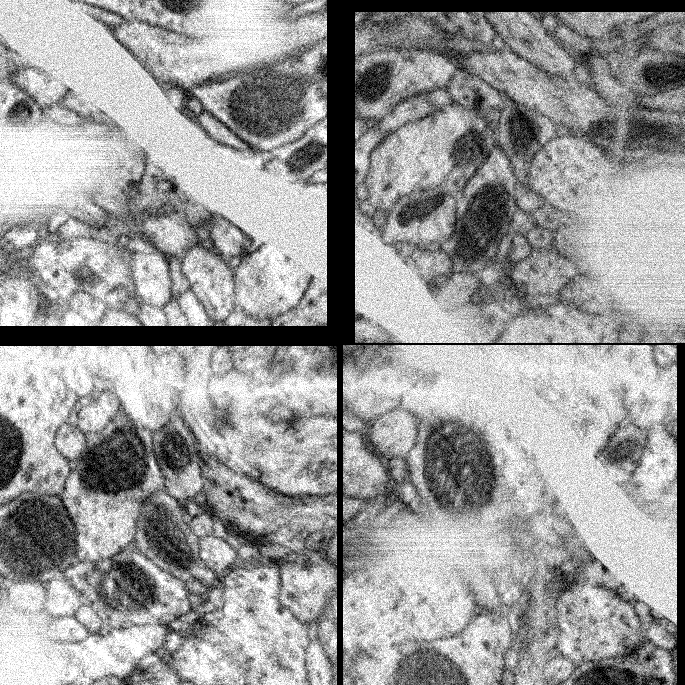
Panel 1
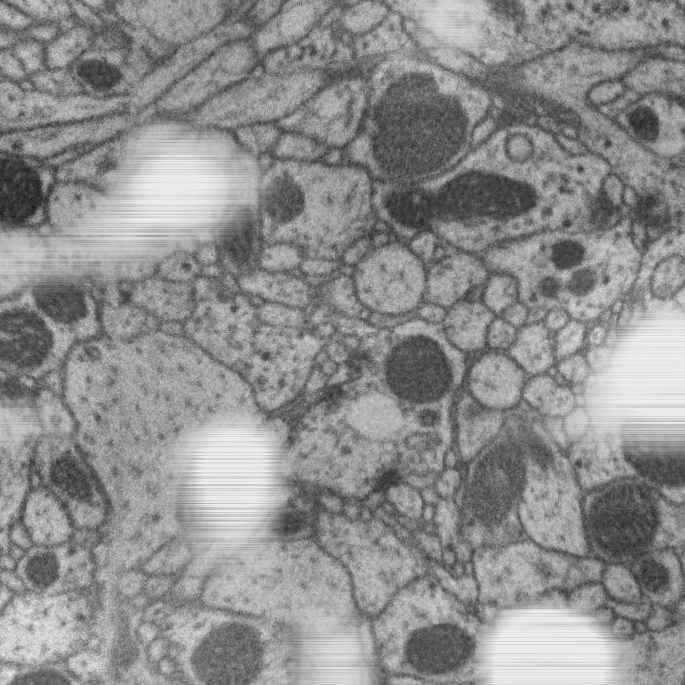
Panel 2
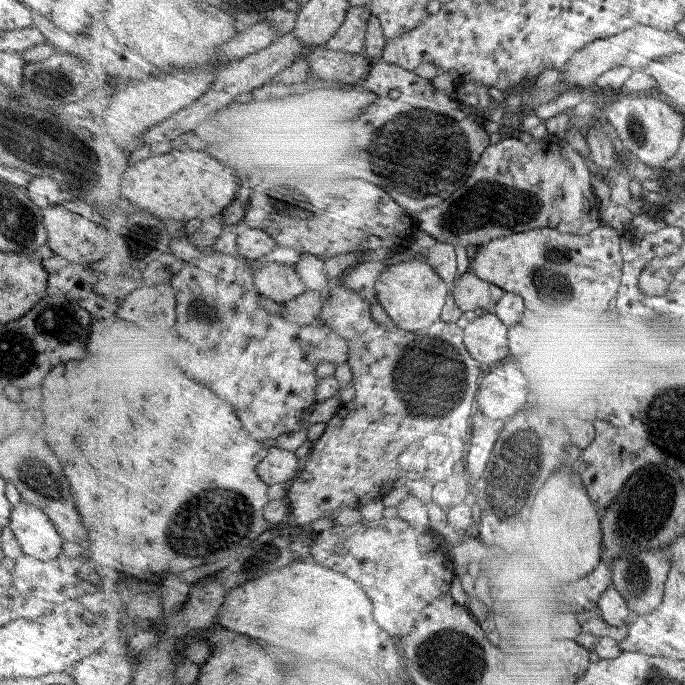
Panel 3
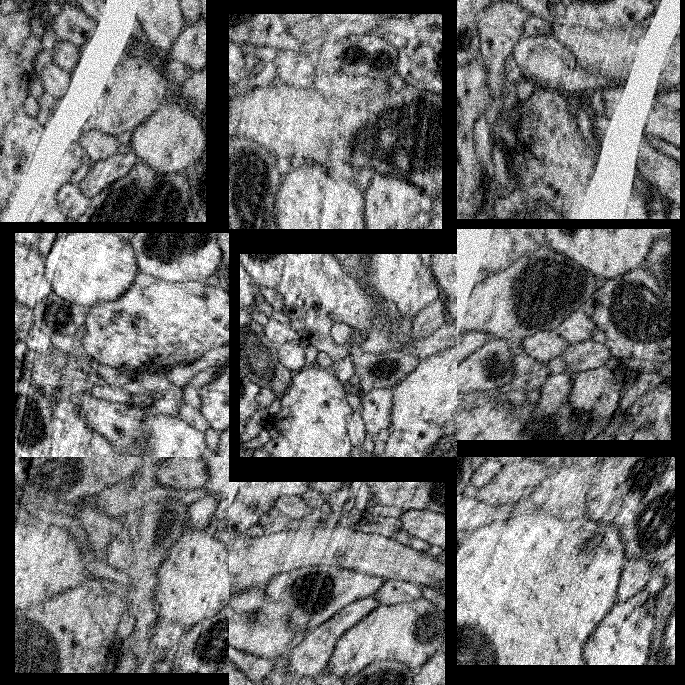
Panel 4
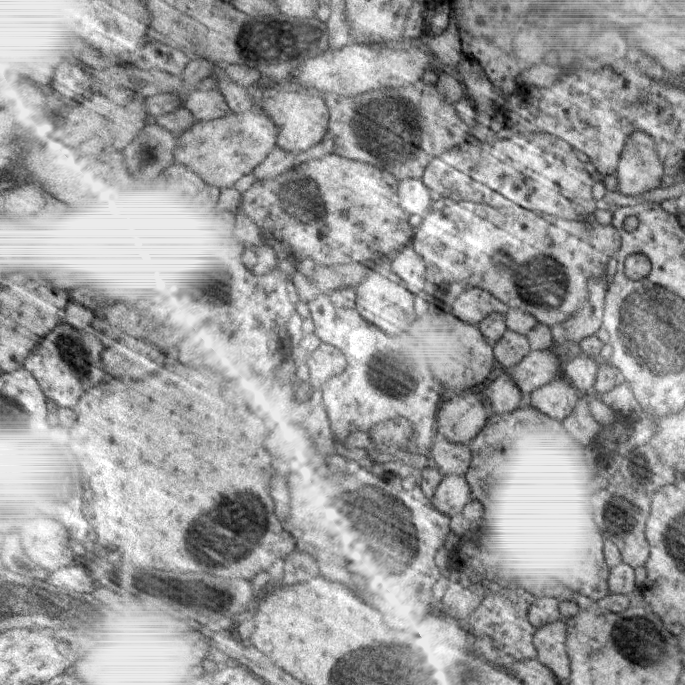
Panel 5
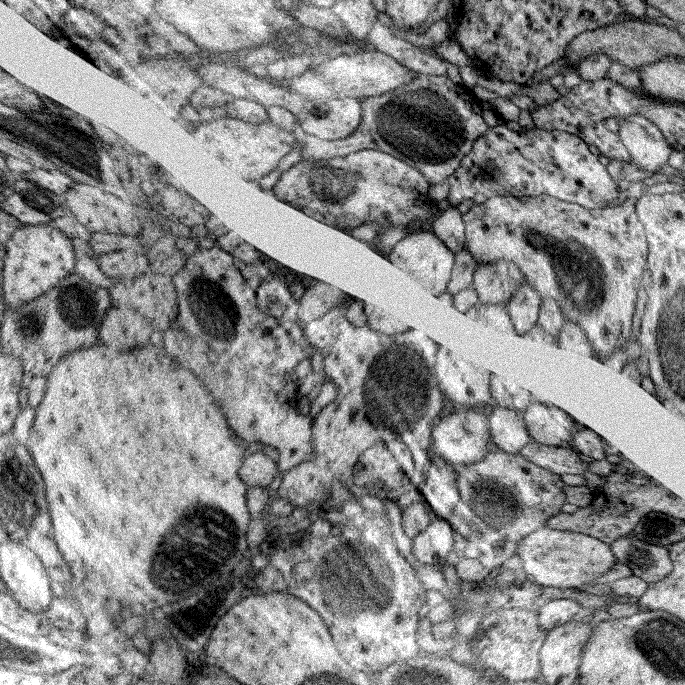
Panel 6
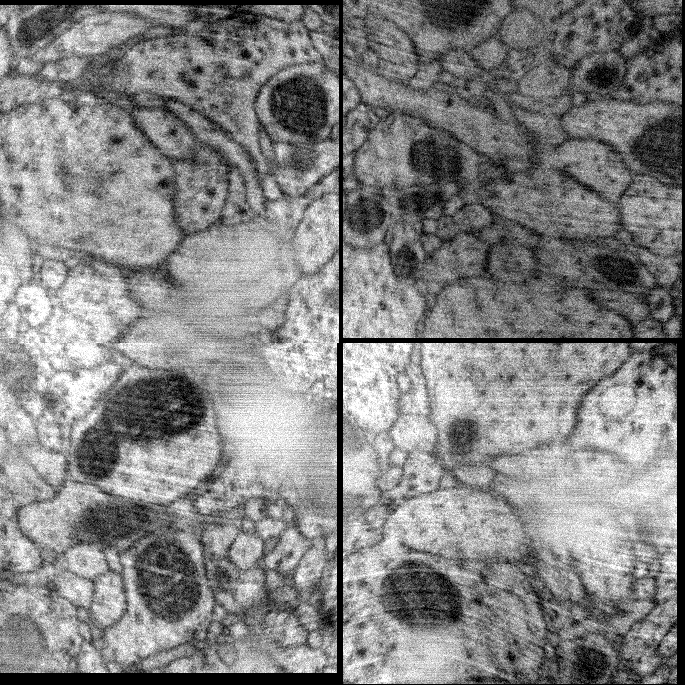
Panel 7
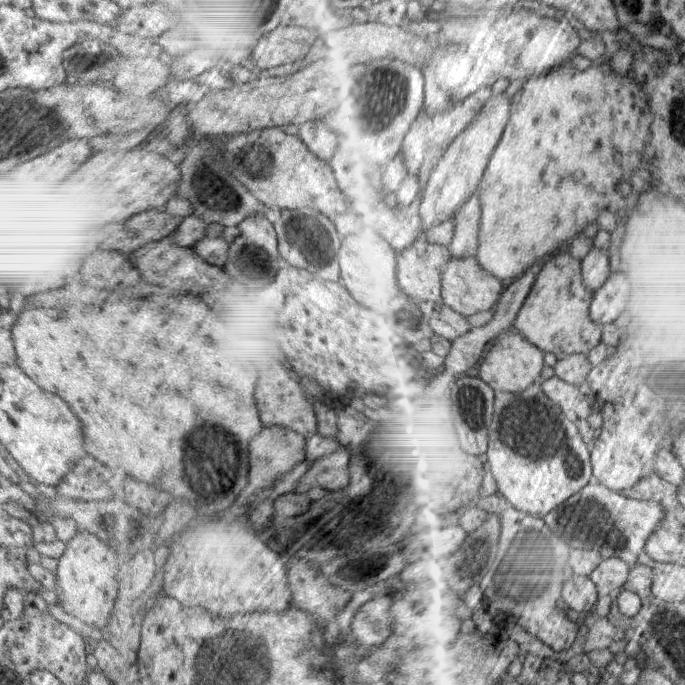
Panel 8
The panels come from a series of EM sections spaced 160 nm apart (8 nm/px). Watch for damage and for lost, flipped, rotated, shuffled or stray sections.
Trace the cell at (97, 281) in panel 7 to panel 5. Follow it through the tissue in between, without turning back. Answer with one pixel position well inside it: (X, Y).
(503, 393)

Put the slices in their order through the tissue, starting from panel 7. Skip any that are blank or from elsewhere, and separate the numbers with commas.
7, 8, 4, 1, 2, 3, 6, 5

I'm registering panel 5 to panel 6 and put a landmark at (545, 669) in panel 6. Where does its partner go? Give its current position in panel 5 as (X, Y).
(543, 654)

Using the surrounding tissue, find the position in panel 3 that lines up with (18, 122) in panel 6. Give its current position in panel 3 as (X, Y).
(5, 123)

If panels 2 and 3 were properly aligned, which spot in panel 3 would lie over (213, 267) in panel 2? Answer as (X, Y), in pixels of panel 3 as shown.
(206, 257)

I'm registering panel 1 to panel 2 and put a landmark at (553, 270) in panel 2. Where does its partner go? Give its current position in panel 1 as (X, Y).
(108, 270)

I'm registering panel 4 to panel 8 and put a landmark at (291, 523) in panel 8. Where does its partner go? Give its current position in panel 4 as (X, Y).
(424, 327)

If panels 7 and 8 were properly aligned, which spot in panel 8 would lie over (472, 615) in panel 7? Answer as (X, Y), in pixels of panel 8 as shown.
(195, 668)

